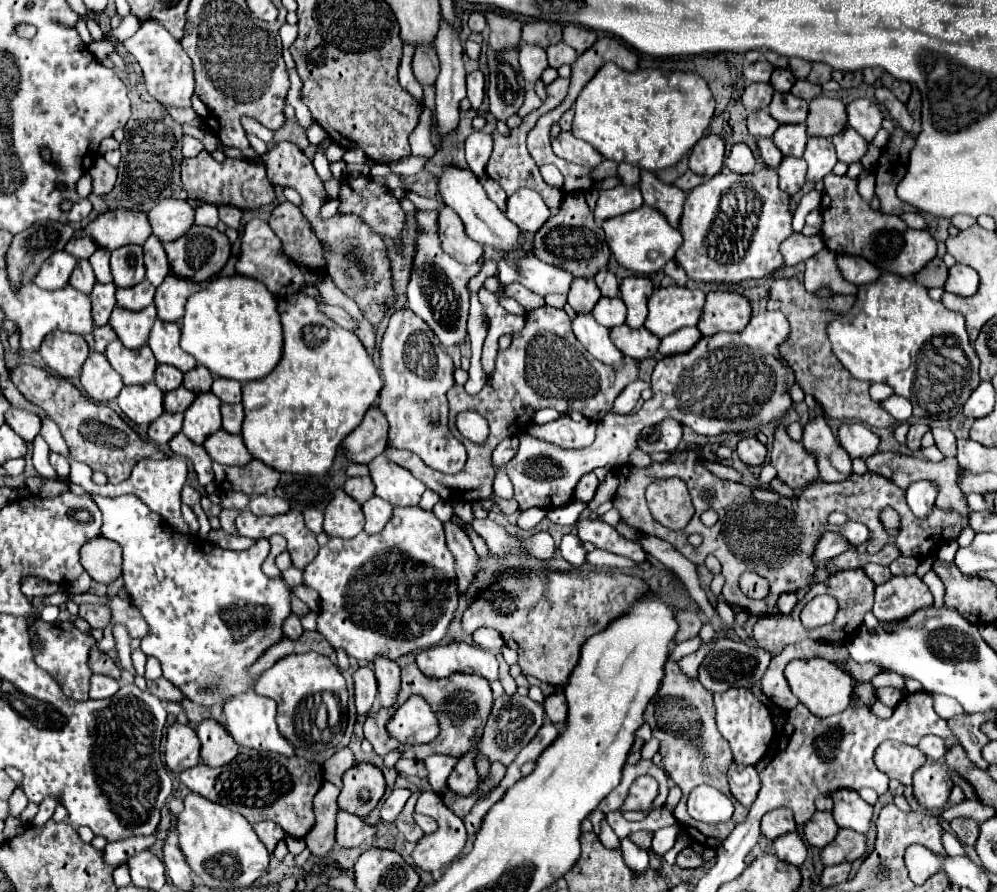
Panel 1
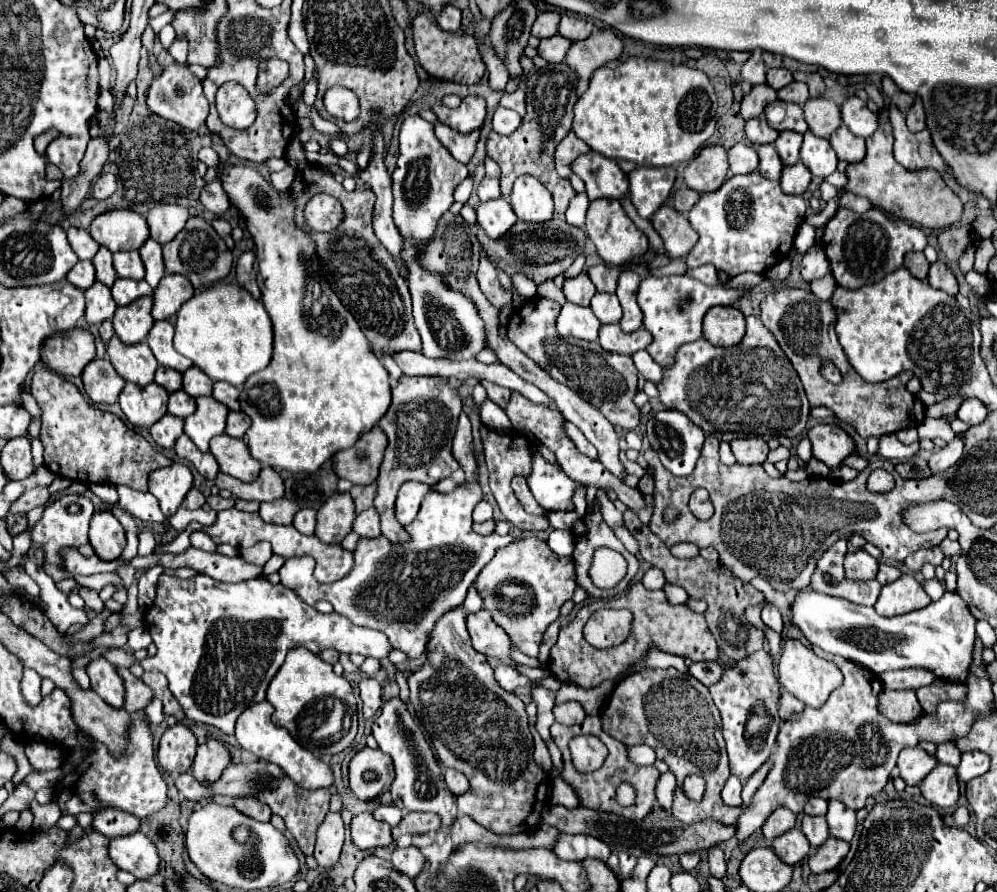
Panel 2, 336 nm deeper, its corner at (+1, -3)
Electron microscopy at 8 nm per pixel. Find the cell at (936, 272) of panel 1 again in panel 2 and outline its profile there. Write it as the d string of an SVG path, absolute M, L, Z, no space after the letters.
M907 253L905 255L905 267L909 269L909 273L921 281L927 279L927 271L929 271L929 261L925 259L923 253Z

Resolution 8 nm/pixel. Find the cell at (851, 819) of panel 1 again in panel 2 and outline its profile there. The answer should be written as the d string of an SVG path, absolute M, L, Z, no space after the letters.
M829 801L827 823L829 823L829 835L831 837L851 841L851 837L855 833L855 827L857 827L855 811L845 807L841 801Z

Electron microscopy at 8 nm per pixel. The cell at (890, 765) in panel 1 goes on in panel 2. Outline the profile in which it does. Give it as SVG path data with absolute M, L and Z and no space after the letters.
M907 747L899 753L899 759L897 759L899 777L907 785L919 785L935 765L937 765L937 759L931 757L921 747Z

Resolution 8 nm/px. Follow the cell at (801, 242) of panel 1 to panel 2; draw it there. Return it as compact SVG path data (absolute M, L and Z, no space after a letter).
M783 259L783 261L779 261L777 265L773 265L773 267L767 271L767 277L769 277L771 281L783 281L783 279L787 279L789 273L791 273L791 261L789 261L789 259Z

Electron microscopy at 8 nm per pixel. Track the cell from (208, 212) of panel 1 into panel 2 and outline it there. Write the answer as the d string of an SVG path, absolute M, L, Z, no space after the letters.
M217 217L217 219L213 219L213 223L211 223L213 227L215 227L215 231L221 235L221 239L225 239L225 243L229 245L229 249L233 249L233 237L231 237L231 225L225 221L225 219L221 219L221 217Z

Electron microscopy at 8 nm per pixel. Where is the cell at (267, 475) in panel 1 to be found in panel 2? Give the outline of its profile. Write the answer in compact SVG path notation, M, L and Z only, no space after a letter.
M263 467L259 477L251 483L243 483L231 475L225 473L217 473L215 485L219 489L227 489L231 491L233 497L239 499L249 499L249 501L275 501L279 497L283 497L283 479L279 477L279 473L273 467Z

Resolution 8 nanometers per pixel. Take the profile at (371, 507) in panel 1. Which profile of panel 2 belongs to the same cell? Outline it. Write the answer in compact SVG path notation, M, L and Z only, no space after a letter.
M369 507L365 511L361 511L353 523L353 531L359 537L379 537L381 529L379 529L379 515L375 511L375 507Z

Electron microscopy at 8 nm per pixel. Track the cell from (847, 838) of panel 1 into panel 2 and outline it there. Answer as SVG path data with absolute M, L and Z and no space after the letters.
M829 837L813 857L809 857L809 867L813 873L825 873L831 869L837 869L839 863L847 857L849 843Z

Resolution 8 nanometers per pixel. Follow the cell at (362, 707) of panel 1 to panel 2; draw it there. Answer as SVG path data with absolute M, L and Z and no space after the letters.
M363 677L359 683L361 701L363 701L363 715L365 719L373 717L381 707L381 685L373 677Z

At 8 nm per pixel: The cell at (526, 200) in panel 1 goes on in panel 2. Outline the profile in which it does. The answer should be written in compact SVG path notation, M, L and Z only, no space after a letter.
M521 175L511 193L511 207L521 221L549 221L553 217L553 199L551 193L545 189L531 175Z

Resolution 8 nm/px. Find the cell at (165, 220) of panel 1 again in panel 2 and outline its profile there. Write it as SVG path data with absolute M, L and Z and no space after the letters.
M155 205L147 213L147 223L151 229L151 237L165 245L185 227L189 219L189 211L181 205Z

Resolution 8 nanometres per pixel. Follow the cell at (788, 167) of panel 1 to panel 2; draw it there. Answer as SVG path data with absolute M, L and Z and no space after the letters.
M805 163L787 165L781 175L781 189L787 195L803 195L811 183L811 171L805 167Z

